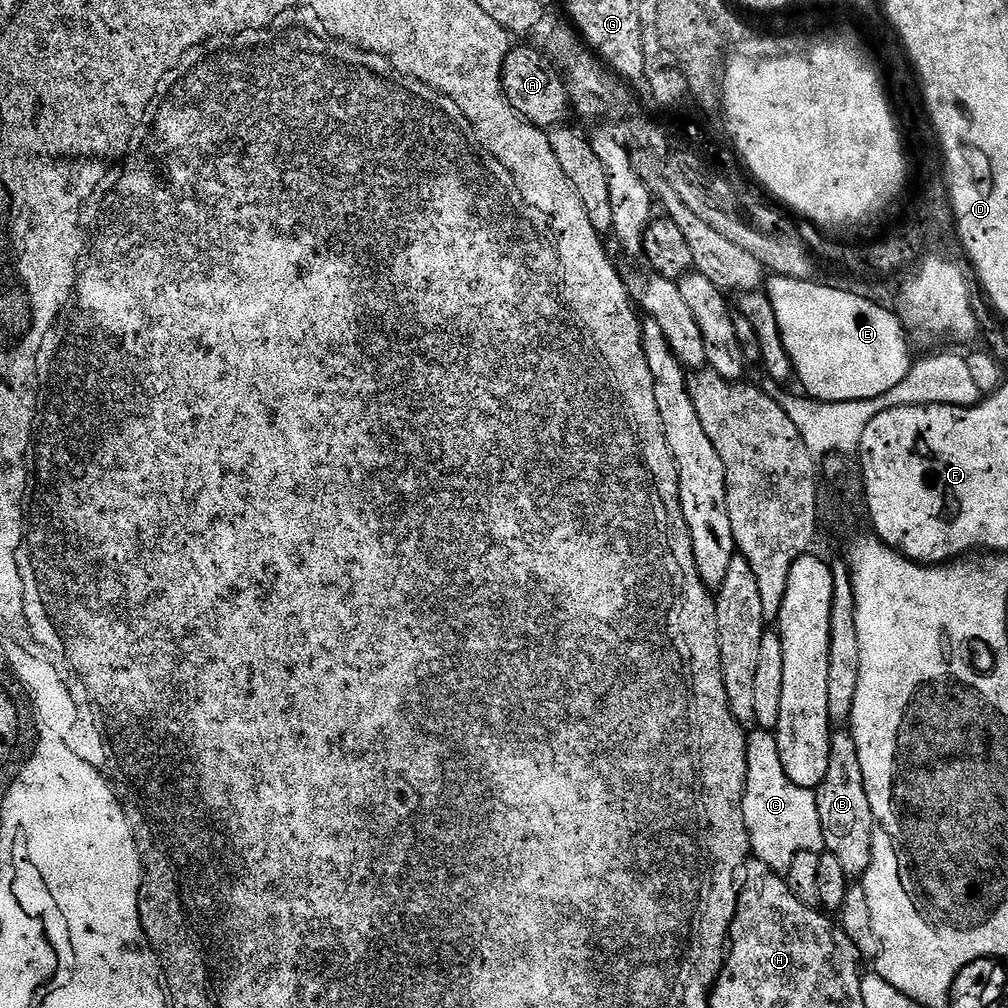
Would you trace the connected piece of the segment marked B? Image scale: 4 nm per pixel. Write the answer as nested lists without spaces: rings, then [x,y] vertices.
[[[833,731],[826,778],[822,778],[815,794],[826,851],[838,858],[842,870],[846,870],[850,878],[863,877],[872,861],[872,811],[870,798],[866,794],[866,782],[862,778],[862,761],[858,758],[858,746],[851,731]]]

